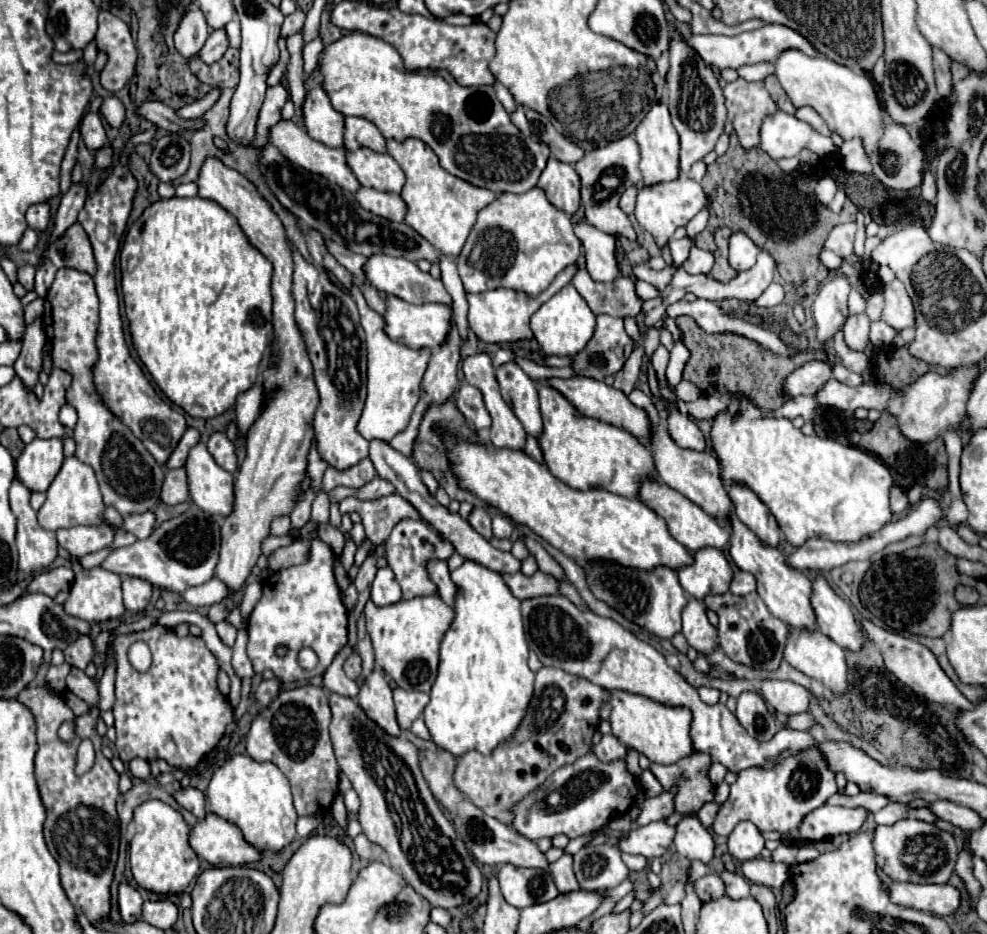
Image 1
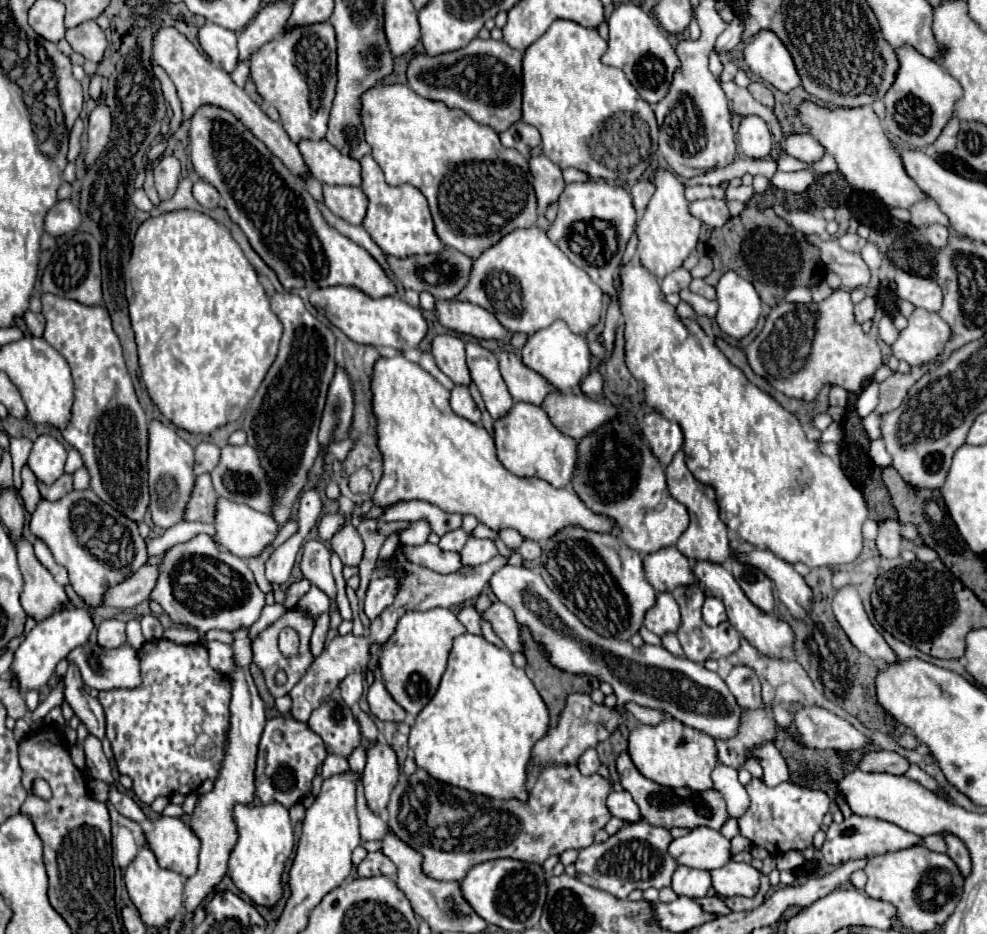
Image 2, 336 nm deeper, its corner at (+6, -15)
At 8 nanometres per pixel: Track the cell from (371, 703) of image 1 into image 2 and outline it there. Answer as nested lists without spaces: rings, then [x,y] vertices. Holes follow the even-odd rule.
[[[382,742],[368,746],[368,760],[362,784],[366,804],[374,814],[378,816],[384,814],[390,800],[390,792],[394,790],[396,782],[398,782],[398,764],[394,750]]]

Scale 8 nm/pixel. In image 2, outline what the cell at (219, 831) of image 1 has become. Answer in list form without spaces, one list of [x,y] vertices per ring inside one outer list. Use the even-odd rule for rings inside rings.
[[[160,816],[152,820],[152,830],[144,830],[144,838],[160,868],[174,870],[184,878],[196,872],[200,840],[180,818]]]

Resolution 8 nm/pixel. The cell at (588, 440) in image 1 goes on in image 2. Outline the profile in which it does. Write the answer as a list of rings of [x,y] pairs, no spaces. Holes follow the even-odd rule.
[[[516,402],[506,416],[494,420],[494,444],[502,466],[516,476],[536,476],[556,488],[568,486],[572,480],[578,444],[558,432],[540,406]]]

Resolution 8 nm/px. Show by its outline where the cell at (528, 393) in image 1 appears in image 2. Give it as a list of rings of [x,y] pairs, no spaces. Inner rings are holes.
[[[471,341],[466,344],[466,364],[472,376],[472,382],[478,386],[486,410],[492,418],[502,418],[510,406],[512,398],[510,392],[506,390],[506,384],[502,382],[502,376],[498,372],[498,362],[494,360],[494,354],[484,350],[478,342]],[[490,402],[502,402],[498,406],[490,406]]]

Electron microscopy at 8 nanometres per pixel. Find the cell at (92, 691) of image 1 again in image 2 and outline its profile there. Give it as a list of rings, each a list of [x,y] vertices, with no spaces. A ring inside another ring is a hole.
[[[88,736],[86,742],[82,744],[82,748],[84,748],[84,752],[86,752],[86,764],[88,764],[90,776],[92,776],[94,780],[102,780],[102,782],[114,786],[112,768],[110,768],[108,758],[106,758],[104,752],[102,752],[100,740],[98,740],[96,736]]]

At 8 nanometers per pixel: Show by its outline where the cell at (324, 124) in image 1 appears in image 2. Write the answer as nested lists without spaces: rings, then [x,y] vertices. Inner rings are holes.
[[[322,22],[284,30],[280,36],[250,54],[250,78],[262,100],[280,112],[280,122],[292,142],[300,142],[302,138],[322,140],[326,136],[328,114],[336,90],[336,36],[332,24]]]

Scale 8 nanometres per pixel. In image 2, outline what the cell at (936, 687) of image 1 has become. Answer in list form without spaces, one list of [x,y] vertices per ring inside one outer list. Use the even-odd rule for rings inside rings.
[[[844,586],[836,590],[832,598],[832,612],[842,630],[848,634],[850,642],[860,652],[866,652],[878,664],[892,664],[898,660],[898,656],[892,652],[892,648],[886,644],[880,632],[872,626],[862,606],[860,594],[854,586]]]

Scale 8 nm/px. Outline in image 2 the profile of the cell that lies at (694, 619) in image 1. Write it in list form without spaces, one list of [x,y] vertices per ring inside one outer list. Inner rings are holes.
[[[658,592],[656,604],[644,616],[644,626],[662,636],[666,632],[676,632],[680,626],[680,608],[670,592]]]

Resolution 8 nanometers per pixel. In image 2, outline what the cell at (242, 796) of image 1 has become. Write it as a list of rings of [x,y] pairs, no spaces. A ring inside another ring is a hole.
[[[282,804],[242,806],[234,808],[238,824],[238,842],[230,854],[228,874],[236,888],[244,892],[256,906],[274,908],[282,898],[282,872],[294,850],[294,830],[288,818],[288,810]]]

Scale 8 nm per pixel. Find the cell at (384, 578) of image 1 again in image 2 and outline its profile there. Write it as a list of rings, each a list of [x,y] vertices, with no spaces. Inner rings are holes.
[[[374,578],[370,582],[364,602],[364,612],[370,620],[374,620],[384,608],[388,608],[394,602],[398,586],[400,586],[398,578]]]

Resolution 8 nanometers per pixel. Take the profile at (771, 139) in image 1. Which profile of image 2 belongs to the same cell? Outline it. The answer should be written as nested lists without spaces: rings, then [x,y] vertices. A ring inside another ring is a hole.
[[[746,116],[738,126],[738,144],[748,158],[764,158],[772,150],[772,138],[766,122],[760,116]]]

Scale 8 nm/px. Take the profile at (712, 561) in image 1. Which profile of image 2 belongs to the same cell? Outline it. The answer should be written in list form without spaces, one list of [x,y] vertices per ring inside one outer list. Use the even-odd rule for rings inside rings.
[[[674,546],[644,556],[644,576],[656,592],[672,592],[676,586],[694,584],[690,560]]]

